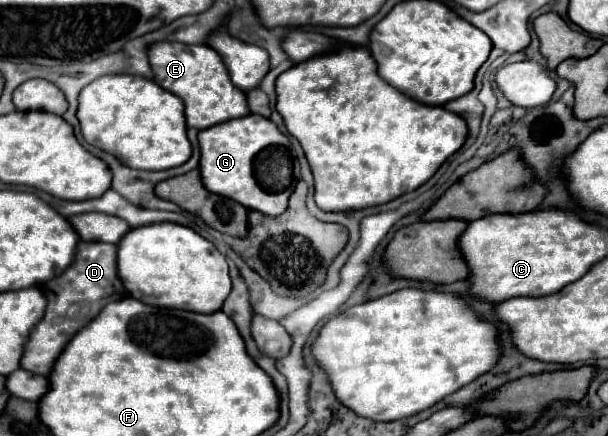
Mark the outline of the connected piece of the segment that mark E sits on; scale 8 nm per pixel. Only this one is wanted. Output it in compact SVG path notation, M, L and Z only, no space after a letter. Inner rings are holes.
M159 41L149 47L149 63L155 75L155 83L161 85L165 91L181 97L181 101L185 103L187 127L195 127L201 131L251 113L245 93L231 83L231 77L219 53L207 45Z

